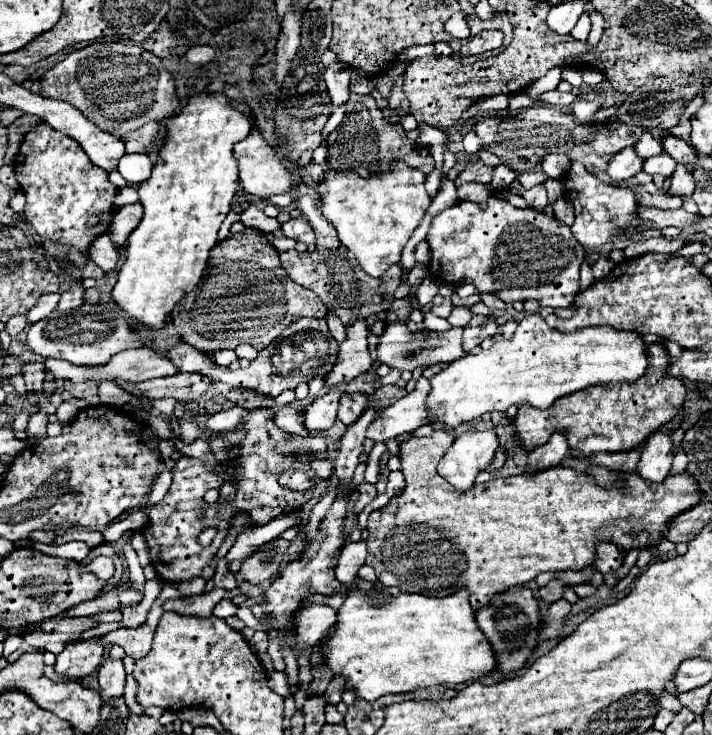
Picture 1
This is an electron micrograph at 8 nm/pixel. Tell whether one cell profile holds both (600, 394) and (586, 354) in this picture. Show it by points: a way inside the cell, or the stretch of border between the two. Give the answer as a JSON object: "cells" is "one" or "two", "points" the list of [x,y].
{"cells":"two","points":[[560,398],[564,397],[564,395],[571,395],[576,391],[587,389],[590,385],[632,382],[637,379]]}

